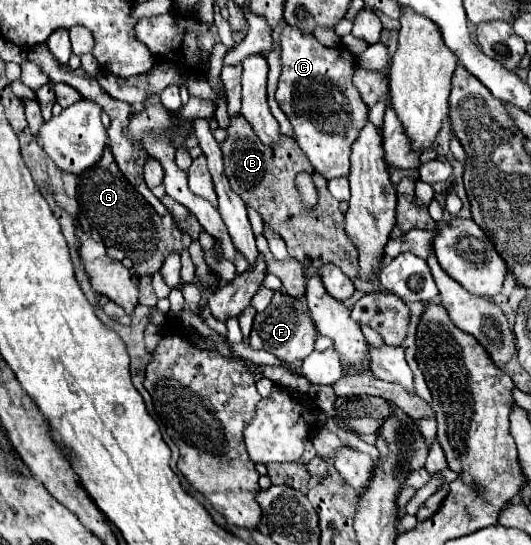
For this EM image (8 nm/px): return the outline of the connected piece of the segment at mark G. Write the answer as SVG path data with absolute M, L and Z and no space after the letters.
M105 150L103 160L95 168L77 176L77 204L79 204L79 222L85 228L91 228L99 234L107 248L119 248L133 262L135 276L151 276L161 268L165 254L171 250L181 252L191 244L191 236L183 232L171 216L159 216L149 202L125 180L119 172L113 156Z

